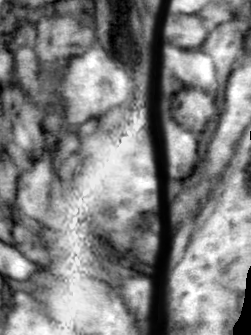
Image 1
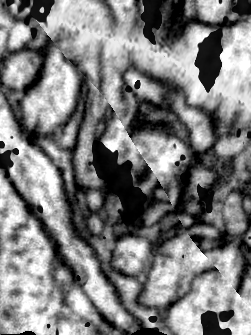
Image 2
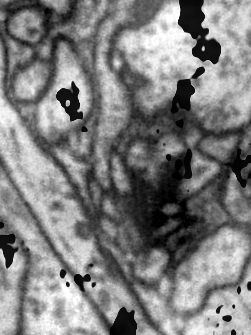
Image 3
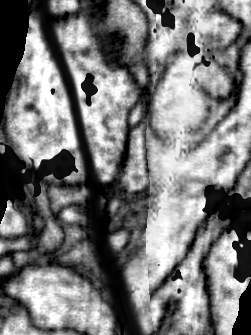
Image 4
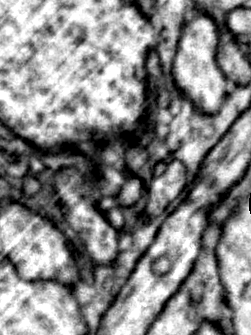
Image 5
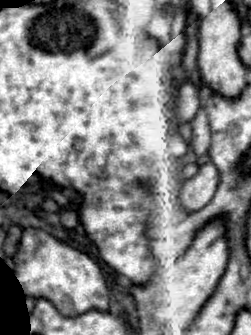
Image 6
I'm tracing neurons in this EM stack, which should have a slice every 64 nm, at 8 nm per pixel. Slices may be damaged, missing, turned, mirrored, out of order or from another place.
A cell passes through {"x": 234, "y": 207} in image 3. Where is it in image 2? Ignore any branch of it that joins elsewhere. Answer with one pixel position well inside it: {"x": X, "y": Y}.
{"x": 236, "y": 222}

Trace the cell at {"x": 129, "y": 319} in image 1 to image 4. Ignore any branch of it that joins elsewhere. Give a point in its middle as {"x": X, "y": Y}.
{"x": 65, "y": 301}

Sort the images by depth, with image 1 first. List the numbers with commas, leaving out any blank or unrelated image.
1, 2, 3, 4, 5, 6

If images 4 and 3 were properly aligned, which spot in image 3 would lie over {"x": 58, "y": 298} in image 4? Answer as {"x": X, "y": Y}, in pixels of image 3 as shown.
{"x": 221, "y": 254}

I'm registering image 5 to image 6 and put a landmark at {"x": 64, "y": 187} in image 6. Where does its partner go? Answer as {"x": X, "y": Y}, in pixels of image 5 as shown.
{"x": 37, "y": 150}

